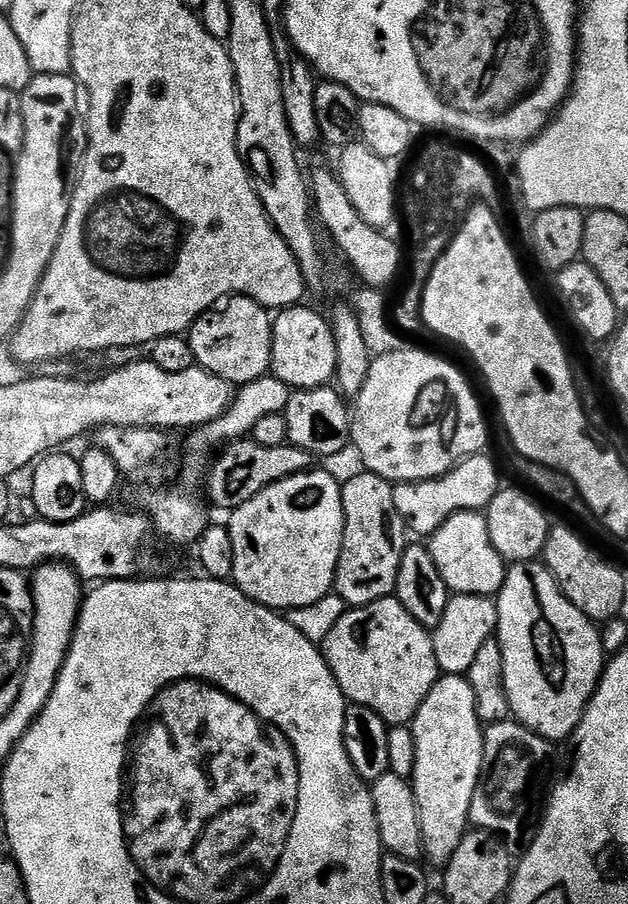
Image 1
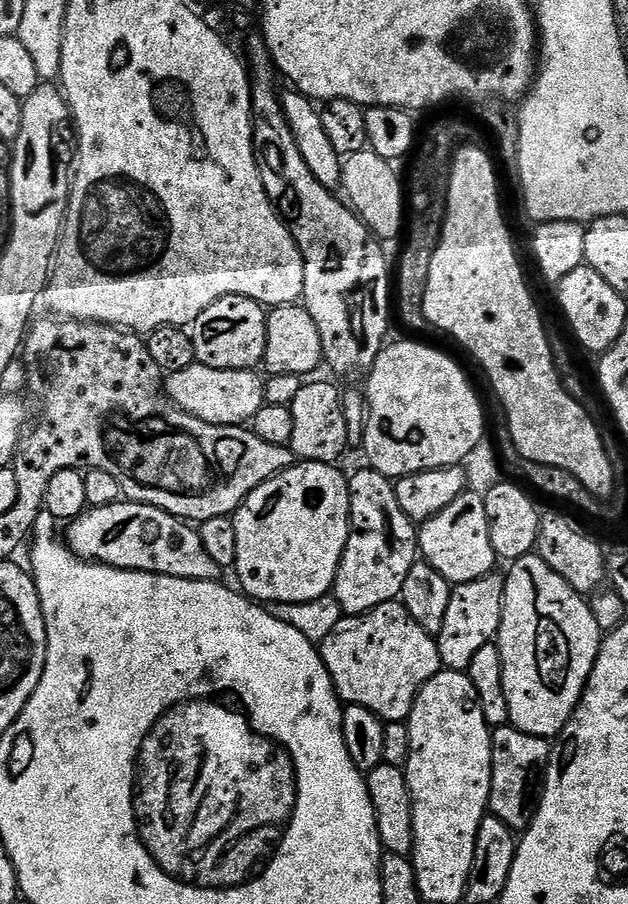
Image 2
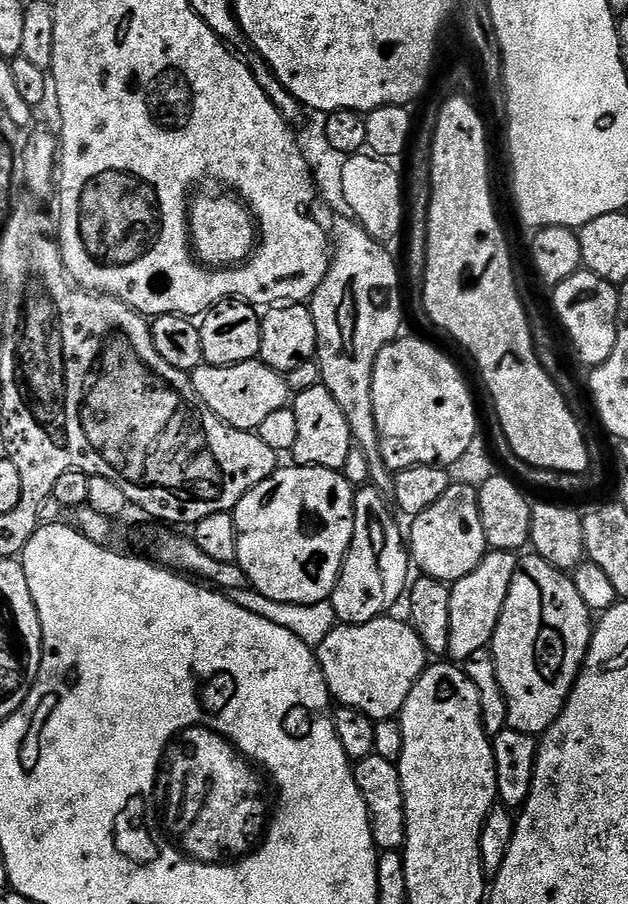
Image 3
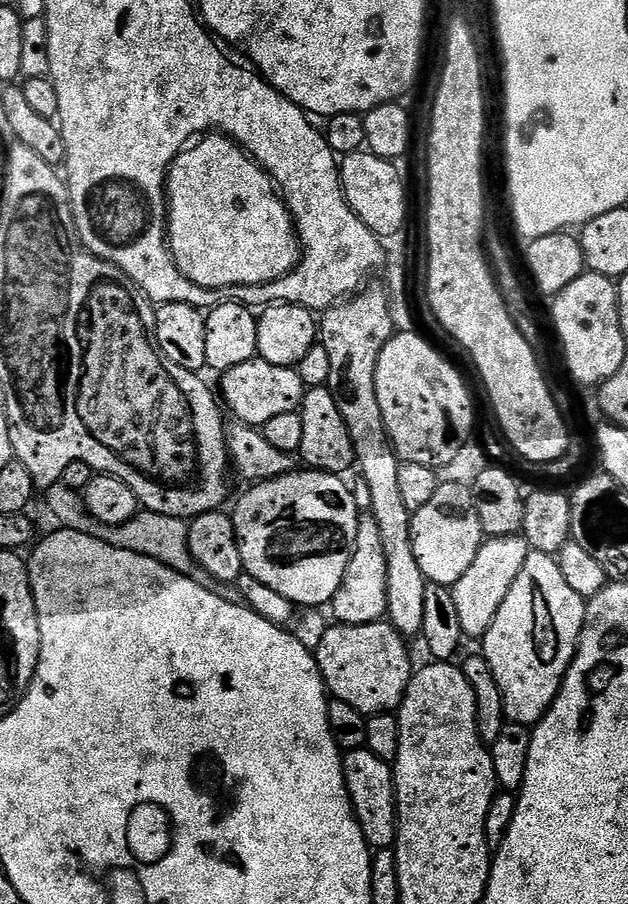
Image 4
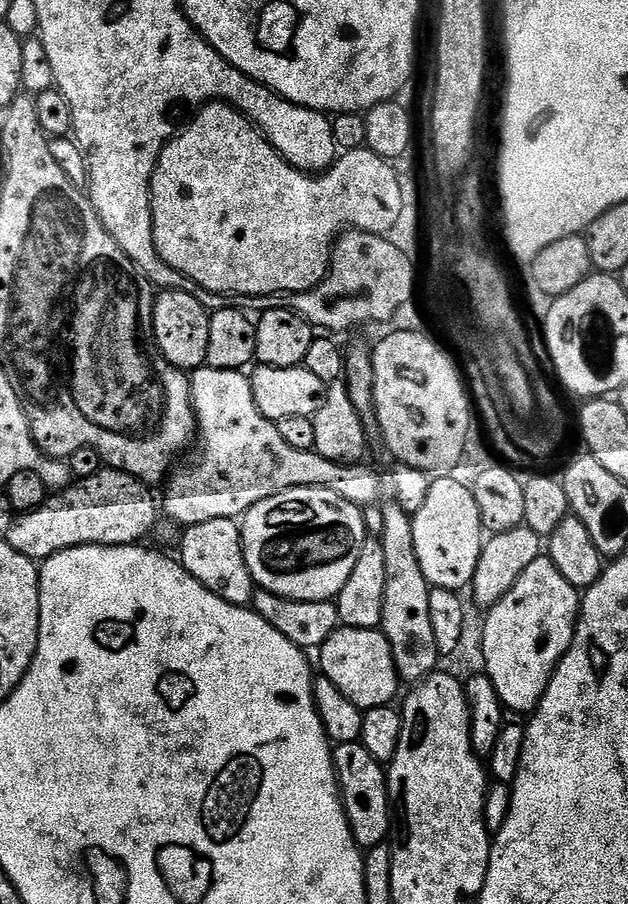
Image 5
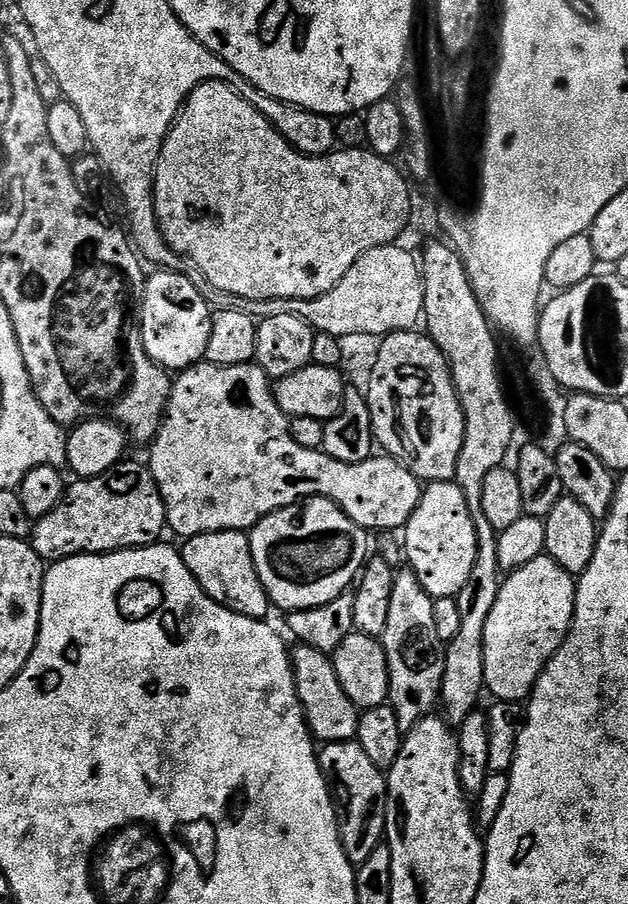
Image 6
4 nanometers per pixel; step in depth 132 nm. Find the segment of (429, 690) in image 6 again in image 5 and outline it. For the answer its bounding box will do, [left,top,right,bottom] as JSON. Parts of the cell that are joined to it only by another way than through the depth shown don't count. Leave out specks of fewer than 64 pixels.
[379,503,442,686]

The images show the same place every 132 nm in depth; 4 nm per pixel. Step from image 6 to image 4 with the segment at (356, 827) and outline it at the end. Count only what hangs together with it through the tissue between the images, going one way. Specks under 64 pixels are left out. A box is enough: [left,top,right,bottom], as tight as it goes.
[342,747,396,848]

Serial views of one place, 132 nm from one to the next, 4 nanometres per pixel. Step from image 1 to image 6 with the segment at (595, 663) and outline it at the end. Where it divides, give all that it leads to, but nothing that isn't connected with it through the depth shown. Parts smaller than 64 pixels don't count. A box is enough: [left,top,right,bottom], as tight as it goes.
[484,554,576,702]

